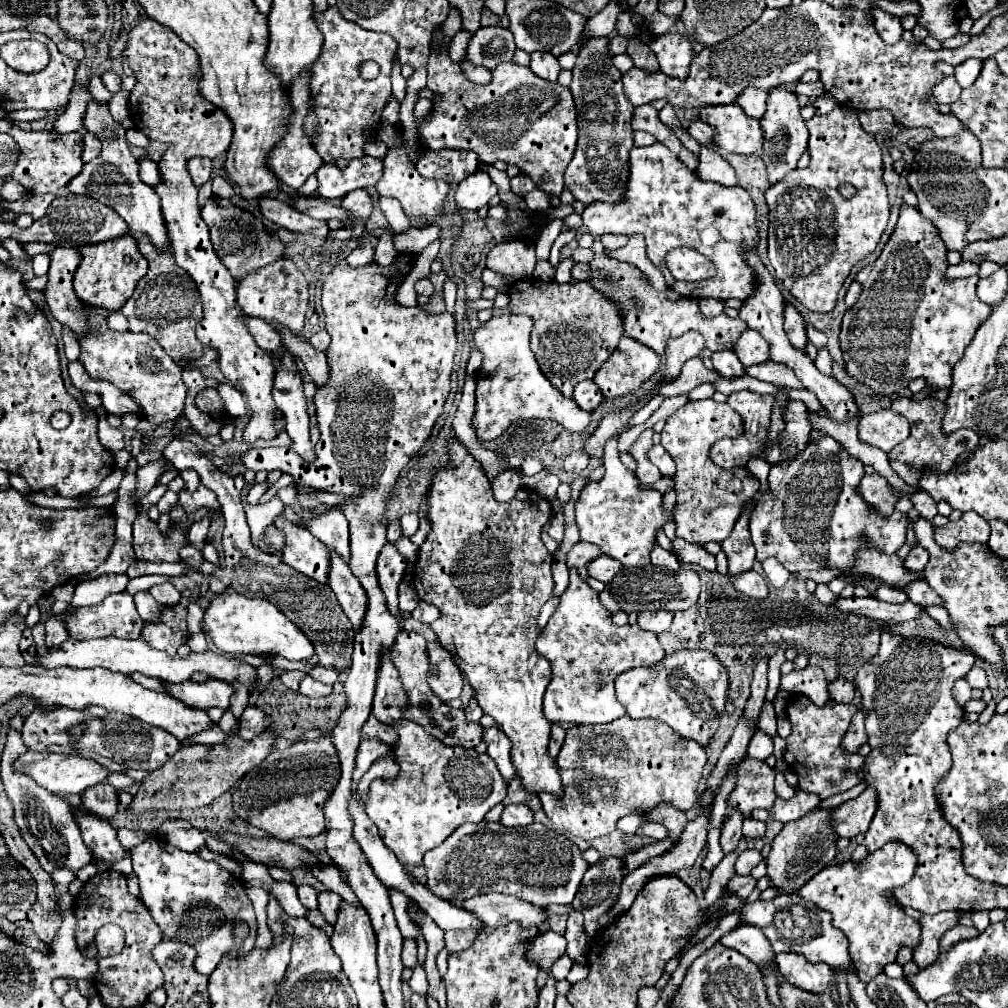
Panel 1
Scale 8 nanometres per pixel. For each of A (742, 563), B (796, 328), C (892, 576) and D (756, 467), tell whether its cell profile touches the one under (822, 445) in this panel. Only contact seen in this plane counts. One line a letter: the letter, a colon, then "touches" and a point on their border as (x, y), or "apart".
A: touches (749, 530)
B: apart
C: touches (874, 548)
D: touches (768, 482)

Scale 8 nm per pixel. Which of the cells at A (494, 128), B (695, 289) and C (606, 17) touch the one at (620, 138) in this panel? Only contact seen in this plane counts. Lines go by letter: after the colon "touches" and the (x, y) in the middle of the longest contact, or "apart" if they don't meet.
A: touches (577, 135)
B: touches (626, 185)
C: touches (594, 38)

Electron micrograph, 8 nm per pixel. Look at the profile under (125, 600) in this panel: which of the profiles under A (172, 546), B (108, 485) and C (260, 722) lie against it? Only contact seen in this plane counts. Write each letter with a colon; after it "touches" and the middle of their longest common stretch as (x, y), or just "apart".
A: apart
B: apart
C: apart

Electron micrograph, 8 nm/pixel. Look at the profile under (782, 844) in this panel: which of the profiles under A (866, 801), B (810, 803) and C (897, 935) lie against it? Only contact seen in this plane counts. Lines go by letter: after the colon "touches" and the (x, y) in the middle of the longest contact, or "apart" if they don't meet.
A: touches (833, 827)
B: touches (801, 816)
C: touches (814, 875)

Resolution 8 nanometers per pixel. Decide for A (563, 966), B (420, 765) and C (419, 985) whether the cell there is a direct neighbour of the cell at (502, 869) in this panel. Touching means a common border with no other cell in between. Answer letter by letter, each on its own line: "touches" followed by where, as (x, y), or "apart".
A: apart
B: touches (442, 841)
C: apart

